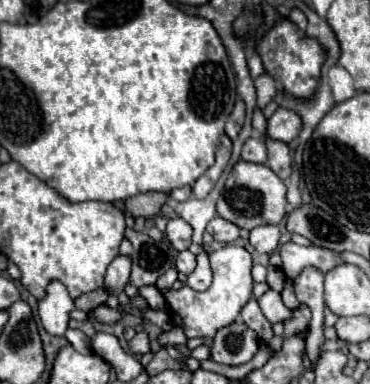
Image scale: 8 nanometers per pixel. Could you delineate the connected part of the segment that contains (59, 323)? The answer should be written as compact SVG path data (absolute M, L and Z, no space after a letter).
M50 282L46 298L38 302L38 314L46 332L52 336L64 336L72 310L74 300L68 296L66 286L62 282Z

